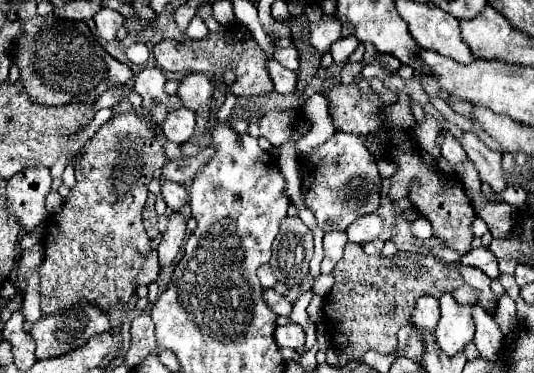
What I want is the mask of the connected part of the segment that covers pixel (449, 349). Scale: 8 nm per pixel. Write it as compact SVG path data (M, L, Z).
M445 293L441 299L441 319L437 323L435 339L439 349L453 357L463 351L475 339L475 325L469 305L457 305L451 293Z

